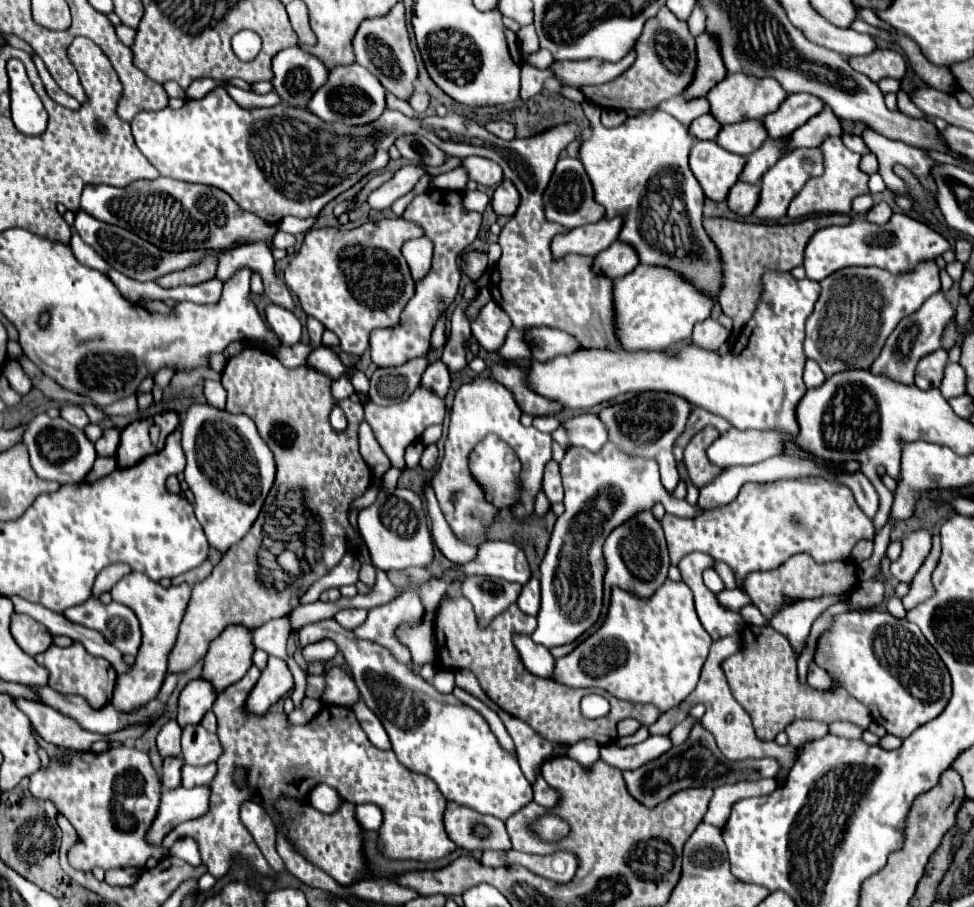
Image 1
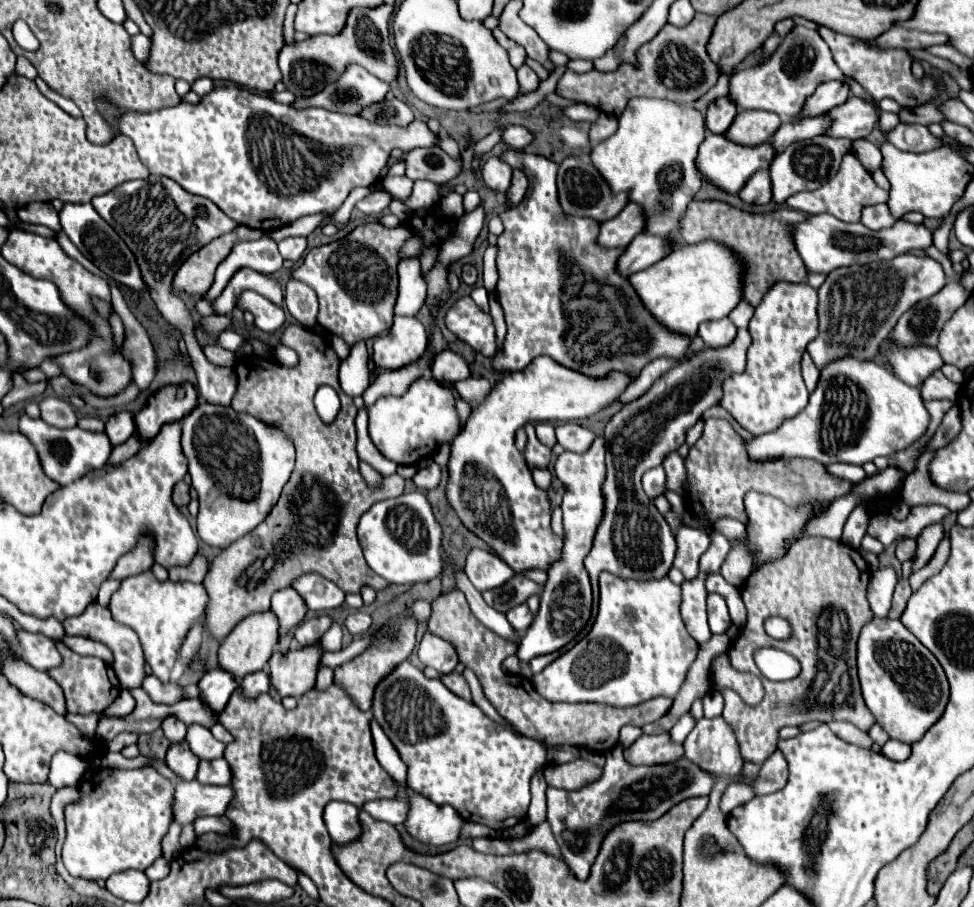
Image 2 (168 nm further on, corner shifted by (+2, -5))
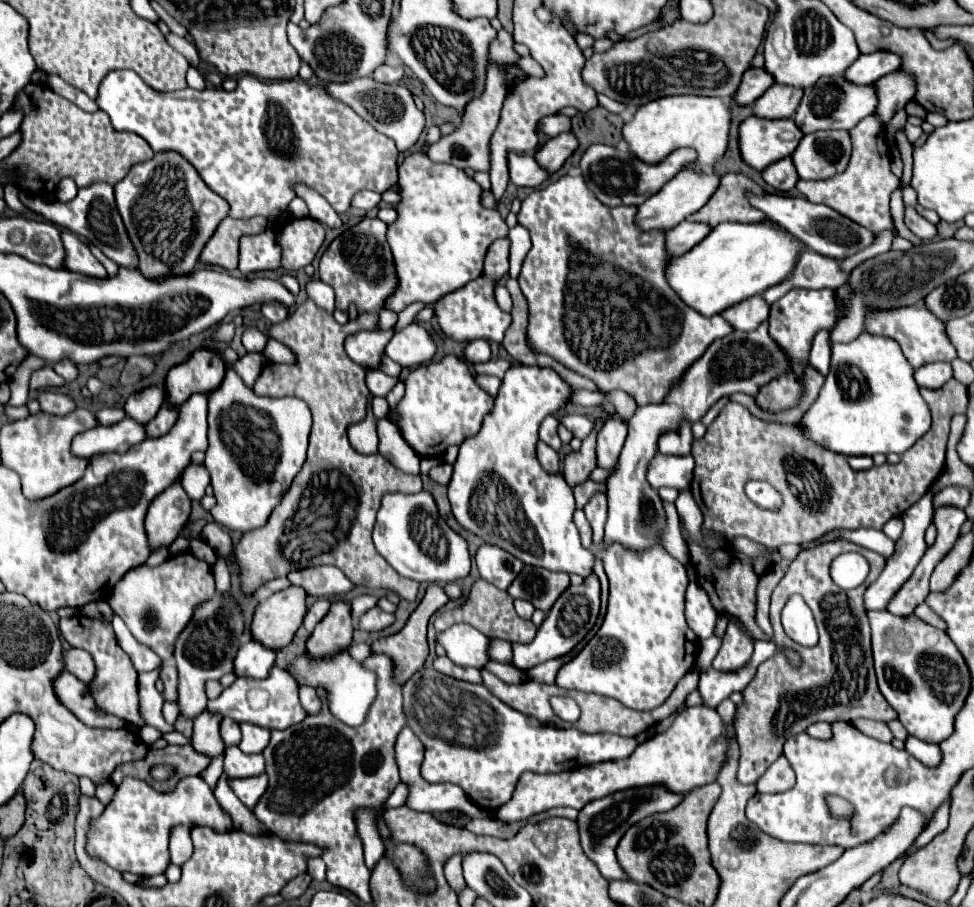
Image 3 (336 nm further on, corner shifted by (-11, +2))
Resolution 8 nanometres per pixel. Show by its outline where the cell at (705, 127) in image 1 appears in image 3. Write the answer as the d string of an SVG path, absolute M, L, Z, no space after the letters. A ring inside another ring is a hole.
M749 68L745 74L743 74L743 80L733 96L733 100L739 104L739 106L751 106L769 86L773 84L773 78L761 68Z

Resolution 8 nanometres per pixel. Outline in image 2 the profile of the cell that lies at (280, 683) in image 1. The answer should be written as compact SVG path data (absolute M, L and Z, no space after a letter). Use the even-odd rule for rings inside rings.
M312 643L288 653L274 651L268 667L272 687L280 693L280 697L302 697L306 689L316 683L316 671L322 655L324 651L320 643Z

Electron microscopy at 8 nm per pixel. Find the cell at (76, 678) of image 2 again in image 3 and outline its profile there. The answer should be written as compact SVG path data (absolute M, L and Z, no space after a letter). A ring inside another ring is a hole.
M81 614L73 616L73 618L61 618L59 622L59 632L61 636L77 648L87 650L93 660L95 660L95 676L89 684L89 692L97 704L97 708L101 708L103 712L109 712L113 716L123 718L125 722L133 724L133 726L143 726L143 720L139 718L139 698L137 698L137 670L133 668L129 656L121 650L121 646L115 644L115 634L113 628L99 622L99 620L91 620L85 618Z

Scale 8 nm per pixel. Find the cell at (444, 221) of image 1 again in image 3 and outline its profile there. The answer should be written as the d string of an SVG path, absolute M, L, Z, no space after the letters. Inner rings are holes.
M413 322L389 340L385 352L393 362L411 368L431 362L437 354L437 346L431 334L421 324Z

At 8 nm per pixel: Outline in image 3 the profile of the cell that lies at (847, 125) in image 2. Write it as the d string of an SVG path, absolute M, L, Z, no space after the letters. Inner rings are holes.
M891 72L881 80L877 80L875 86L877 86L877 112L873 112L873 116L879 116L883 128L887 130L895 112L905 108L905 104L913 100L915 84L909 74Z

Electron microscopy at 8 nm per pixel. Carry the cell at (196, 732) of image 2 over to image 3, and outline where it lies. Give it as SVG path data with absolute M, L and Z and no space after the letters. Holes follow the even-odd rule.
M223 718L221 720L221 738L227 746L237 746L239 740L241 740L241 732L239 732L239 724L235 720L229 720L229 718Z

